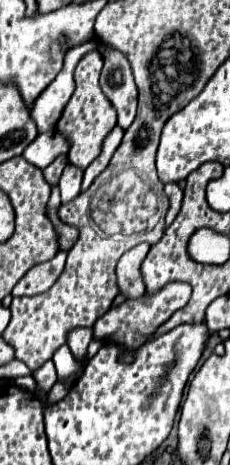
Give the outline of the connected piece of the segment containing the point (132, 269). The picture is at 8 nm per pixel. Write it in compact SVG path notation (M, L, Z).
M141 243L133 249L129 249L117 263L117 285L119 293L125 295L127 299L141 297L145 293L145 285L141 279L141 261L145 259L149 251L149 243Z

